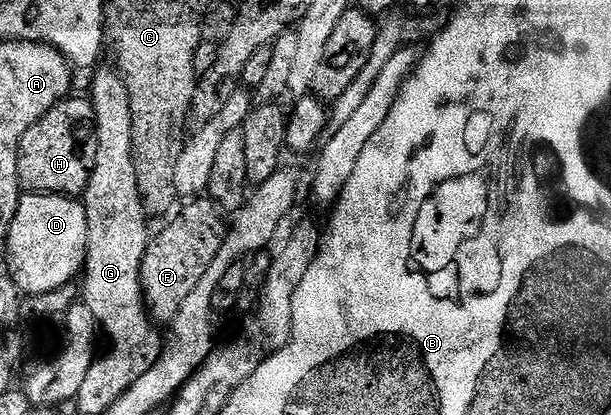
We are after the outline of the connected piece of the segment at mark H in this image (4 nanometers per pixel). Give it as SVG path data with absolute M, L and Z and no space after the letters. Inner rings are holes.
M65 97L55 103L22 137L18 145L18 181L20 190L33 195L83 196L92 172L93 148L76 136L80 123L91 124L92 105L87 98Z

